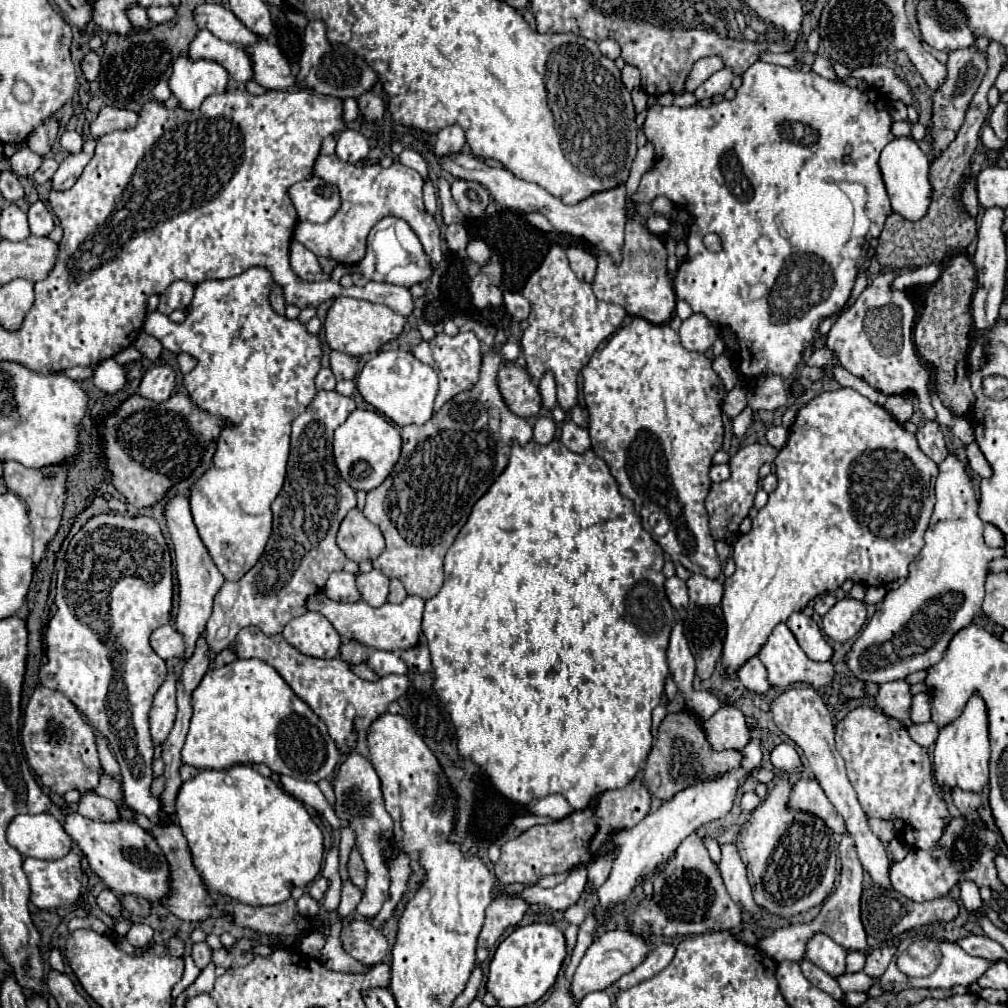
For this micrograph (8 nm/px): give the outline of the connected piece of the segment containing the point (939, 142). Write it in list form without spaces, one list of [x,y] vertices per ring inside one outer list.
[[[976,46],[970,48],[962,48],[962,50],[954,50],[948,56],[948,80],[946,84],[934,94],[934,116],[932,116],[932,128],[928,130],[932,136],[932,150],[938,156],[942,150],[948,148],[948,144],[956,138],[962,122],[964,122],[964,114],[968,110],[968,104],[974,96],[974,92],[978,90],[984,74],[986,74],[986,66],[988,66],[988,58],[986,52],[978,50]]]

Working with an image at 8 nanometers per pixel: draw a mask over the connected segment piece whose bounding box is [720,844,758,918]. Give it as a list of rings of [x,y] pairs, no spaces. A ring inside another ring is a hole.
[[[720,844],[722,858],[720,858],[720,872],[726,884],[728,894],[734,902],[738,902],[746,912],[758,918],[758,906],[752,898],[752,886],[746,876],[746,866],[738,854],[736,844]]]

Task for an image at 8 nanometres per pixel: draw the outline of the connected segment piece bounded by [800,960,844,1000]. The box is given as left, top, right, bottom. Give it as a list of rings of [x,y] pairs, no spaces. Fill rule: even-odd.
[[[802,960],[800,962],[800,968],[802,968],[802,974],[814,984],[814,986],[818,986],[820,990],[824,990],[824,992],[828,992],[832,998],[836,998],[836,1000],[840,1000],[842,998],[842,990],[840,990],[840,986],[838,986],[838,982],[836,982],[836,978],[834,976],[830,976],[830,974],[826,974],[824,970],[820,970],[818,966],[814,966],[810,960]]]

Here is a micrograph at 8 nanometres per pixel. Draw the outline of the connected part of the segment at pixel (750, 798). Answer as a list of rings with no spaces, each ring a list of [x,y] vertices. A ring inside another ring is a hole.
[[[746,792],[746,794],[742,796],[742,804],[740,804],[740,806],[742,806],[742,812],[744,812],[744,814],[752,812],[756,806],[760,806],[760,802],[762,802],[762,800],[756,796],[756,792]]]

